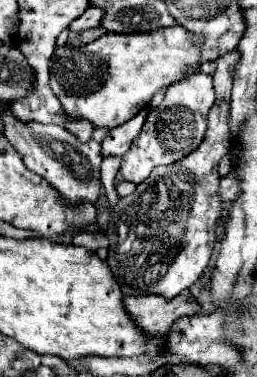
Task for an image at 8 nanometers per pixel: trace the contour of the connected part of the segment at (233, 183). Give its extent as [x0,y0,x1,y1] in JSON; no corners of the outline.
[220,175,240,203]

